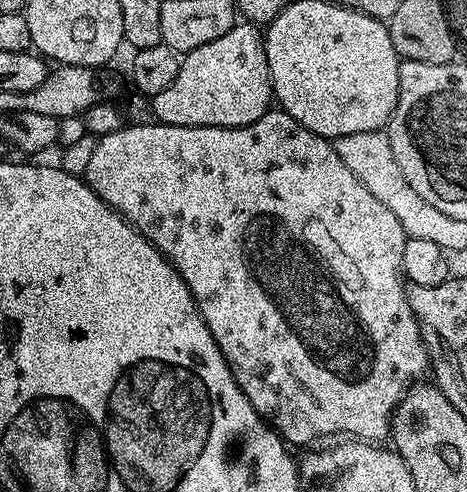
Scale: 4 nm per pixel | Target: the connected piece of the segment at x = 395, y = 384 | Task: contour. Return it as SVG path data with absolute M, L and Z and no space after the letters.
M270 110L265 116L258 118L258 122L254 122L250 126L242 126L241 128L170 126L169 124L159 122L151 123L152 124L129 123L127 126L119 128L114 134L106 134L105 136L99 137L99 139L95 141L96 149L88 156L88 165L85 166L84 172L82 171L83 179L88 181L89 186L94 190L94 194L98 194L98 198L102 198L119 216L124 217L129 224L133 224L136 229L175 266L181 278L186 282L198 306L198 310L210 330L210 334L214 334L214 342L218 342L218 346L222 350L226 362L232 367L232 373L238 382L238 386L244 391L246 398L250 398L250 406L254 406L254 410L257 414L263 416L264 419L284 437L289 445L308 444L311 440L322 439L323 436L355 438L360 442L383 441L383 436L385 439L392 431L392 414L399 406L400 400L403 399L409 389L421 379L419 376L422 375L423 372L427 373L430 368L428 347L424 344L420 327L416 321L416 315L408 301L406 280L402 275L404 266L402 262L402 250L404 249L406 239L404 231L402 230L402 222L398 222L398 218L394 218L394 213L390 211L388 207L382 206L382 202L378 202L378 198L374 198L374 194L370 194L370 190L366 190L366 186L362 186L362 182L358 182L358 178L354 178L353 172L346 167L346 162L342 162L342 158L338 158L338 150L333 141L326 139L325 136L319 136L310 130L306 130L306 126L294 122L294 118L290 118L290 114L286 114L282 110Z

